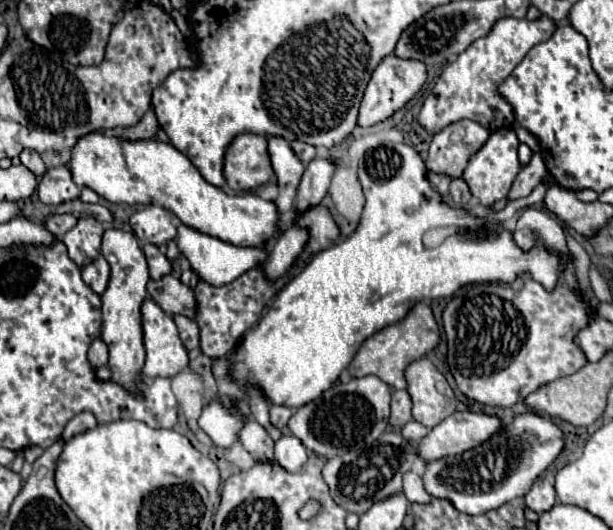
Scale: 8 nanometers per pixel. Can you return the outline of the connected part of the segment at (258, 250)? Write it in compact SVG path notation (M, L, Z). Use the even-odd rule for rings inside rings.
M178 225L178 237L176 237L178 249L182 251L182 255L190 261L192 269L200 275L200 279L208 281L208 283L216 283L216 287L220 287L220 283L230 283L232 279L240 277L244 271L258 267L266 261L268 251L266 247L238 247L232 243L224 243L216 237L204 235L188 225Z

